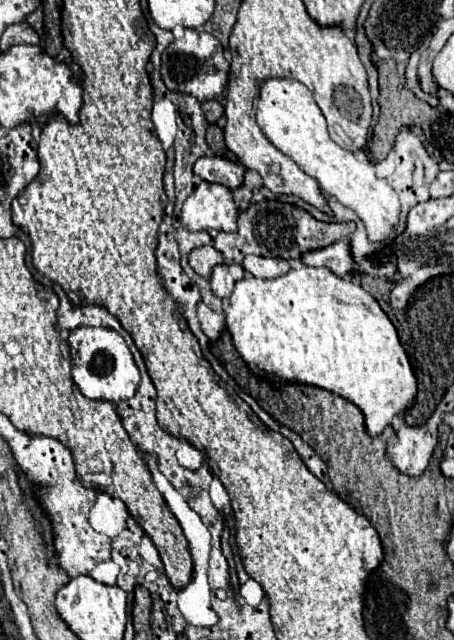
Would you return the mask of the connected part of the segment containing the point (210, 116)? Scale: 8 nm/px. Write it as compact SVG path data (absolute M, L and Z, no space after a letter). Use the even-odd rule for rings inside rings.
M215 100L203 102L203 104L201 104L201 108L203 108L205 118L207 118L207 122L209 122L209 124L215 124L215 122L223 116L223 106L221 106L219 102L215 102Z

